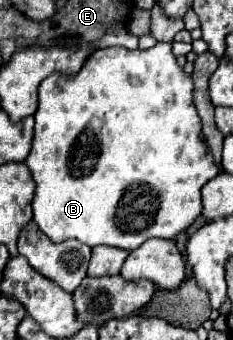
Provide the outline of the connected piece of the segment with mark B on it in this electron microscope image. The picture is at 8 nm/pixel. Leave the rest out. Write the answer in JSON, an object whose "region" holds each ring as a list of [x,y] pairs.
{"region":[[[157,42],[149,50],[127,50],[121,46],[95,50],[83,64],[83,68],[73,76],[51,74],[39,86],[39,106],[35,112],[35,136],[33,148],[25,160],[31,178],[35,180],[35,196],[33,196],[33,222],[37,228],[55,244],[63,240],[79,240],[87,246],[111,246],[123,248],[127,252],[139,248],[149,238],[175,238],[183,232],[199,214],[201,214],[201,188],[217,174],[217,166],[213,164],[213,156],[207,152],[207,144],[201,132],[201,120],[193,106],[193,82],[191,76],[183,72],[183,68],[175,62],[173,50],[169,42]]]}

